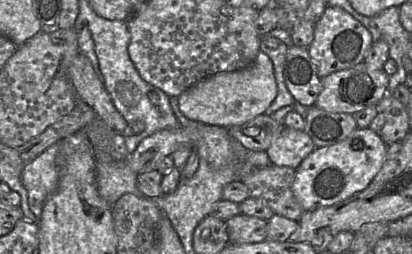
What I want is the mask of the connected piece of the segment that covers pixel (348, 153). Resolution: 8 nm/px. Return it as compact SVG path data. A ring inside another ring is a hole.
M357 128L345 140L315 148L296 169L292 191L304 211L329 207L365 190L387 159L388 146L370 128Z

